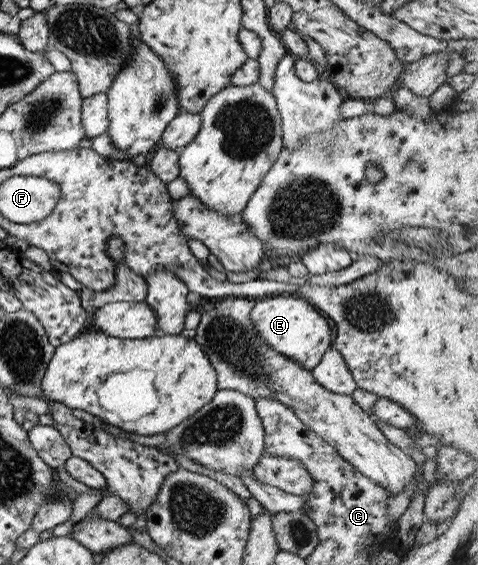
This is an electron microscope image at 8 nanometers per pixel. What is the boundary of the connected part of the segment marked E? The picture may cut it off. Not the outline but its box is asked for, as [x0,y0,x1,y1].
[249,295,331,370]

